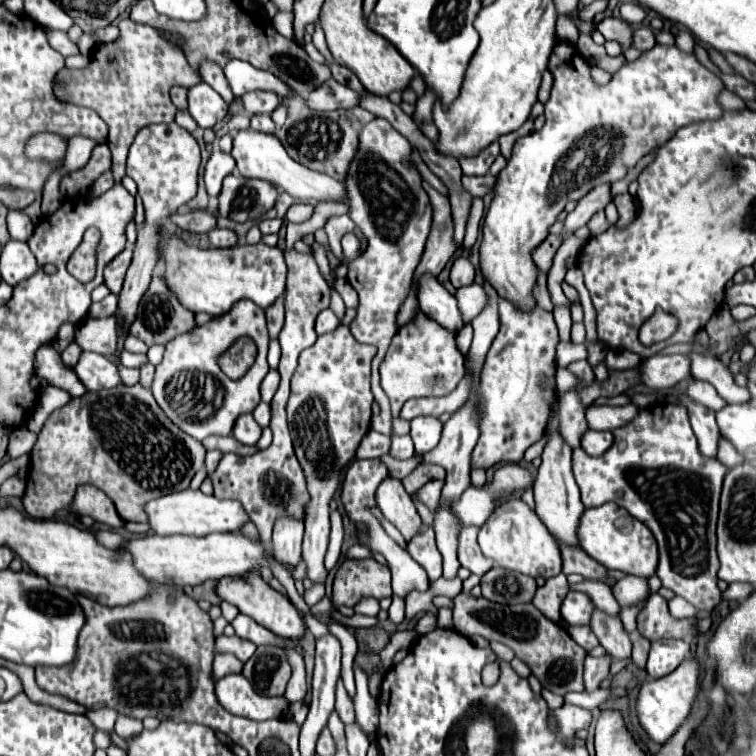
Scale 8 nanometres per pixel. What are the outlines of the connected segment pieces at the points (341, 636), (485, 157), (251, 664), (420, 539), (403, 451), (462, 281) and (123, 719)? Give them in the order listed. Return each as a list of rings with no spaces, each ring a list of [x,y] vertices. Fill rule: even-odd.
[[[328,622],[326,624],[328,630],[342,642],[342,680],[344,680],[344,686],[348,690],[350,696],[354,696],[356,688],[354,688],[354,672],[352,672],[352,662],[354,662],[354,656],[358,652],[358,642],[356,638],[340,624],[336,622]]]
[[[492,142],[488,148],[480,150],[476,156],[462,156],[462,158],[458,158],[458,162],[460,162],[460,168],[464,174],[480,176],[480,174],[488,174],[490,166],[498,154],[500,154],[498,142]]]
[[[260,646],[254,656],[244,664],[244,678],[262,696],[282,696],[290,680],[292,666],[282,648]]]
[[[428,528],[420,534],[416,534],[406,550],[410,552],[410,556],[428,572],[428,578],[434,582],[442,576],[442,556],[436,548],[436,542],[434,542],[434,530]]]
[[[394,436],[392,446],[390,446],[390,454],[394,458],[412,458],[414,456],[412,438],[410,436]]]
[[[456,258],[450,270],[450,282],[454,288],[462,288],[462,286],[470,286],[474,284],[474,266],[470,264],[468,258]]]
[[[118,716],[116,718],[116,734],[120,738],[136,736],[136,734],[140,734],[140,728],[142,728],[140,720],[132,720],[130,716]]]

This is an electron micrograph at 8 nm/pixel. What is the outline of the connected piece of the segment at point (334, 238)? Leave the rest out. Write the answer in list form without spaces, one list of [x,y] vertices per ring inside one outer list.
[[[348,214],[333,216],[324,226],[331,252],[335,257],[339,259],[341,263],[343,263],[344,260],[343,252],[341,249],[341,239],[347,233],[347,231],[353,231],[355,227],[355,223],[348,216]]]

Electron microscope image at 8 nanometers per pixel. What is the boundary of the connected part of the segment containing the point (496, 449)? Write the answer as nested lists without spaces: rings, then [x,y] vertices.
[[[500,298],[498,304],[500,304],[500,332],[486,356],[486,364],[482,370],[482,386],[480,386],[484,418],[480,422],[480,440],[472,454],[472,466],[478,468],[490,468],[500,462],[520,462],[524,458],[524,452],[542,438],[548,418],[550,394],[538,388],[538,380],[542,376],[546,378],[554,376],[556,370],[554,348],[558,344],[558,330],[552,312],[546,312],[540,306],[534,306],[530,310],[520,310],[516,308],[516,304],[504,298]]]

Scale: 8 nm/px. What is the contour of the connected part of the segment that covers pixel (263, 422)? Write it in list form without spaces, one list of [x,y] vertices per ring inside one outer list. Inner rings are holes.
[[[260,402],[252,414],[254,414],[256,422],[258,422],[262,428],[266,428],[266,426],[270,424],[270,404],[266,404],[266,402]]]

